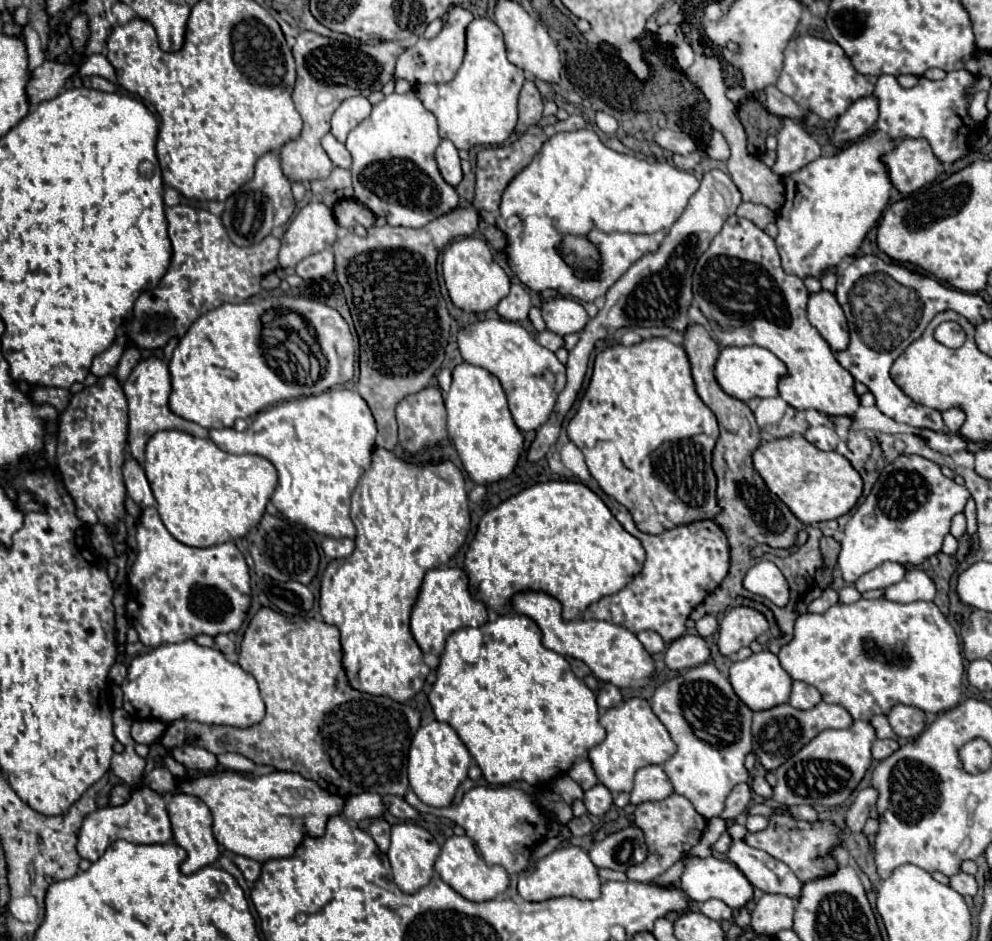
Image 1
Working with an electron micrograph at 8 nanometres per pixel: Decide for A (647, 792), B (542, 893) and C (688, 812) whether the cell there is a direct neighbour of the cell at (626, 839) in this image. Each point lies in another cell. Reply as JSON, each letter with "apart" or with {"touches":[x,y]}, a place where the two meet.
{"A":"apart","B":{"touches":[590,859]},"C":{"touches":[644,843]}}

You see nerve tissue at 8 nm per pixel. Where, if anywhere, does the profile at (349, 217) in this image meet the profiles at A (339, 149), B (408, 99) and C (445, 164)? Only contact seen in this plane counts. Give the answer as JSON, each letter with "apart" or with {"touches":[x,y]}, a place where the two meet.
{"A":"apart","B":{"touches":[365,205]},"C":"apart"}

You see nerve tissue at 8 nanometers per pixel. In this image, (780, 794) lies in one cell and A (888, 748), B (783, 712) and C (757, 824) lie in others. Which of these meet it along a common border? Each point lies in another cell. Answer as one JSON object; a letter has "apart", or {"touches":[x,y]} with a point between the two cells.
{"A":{"touches":[870,751]},"B":{"touches":[812,739]},"C":"apart"}

